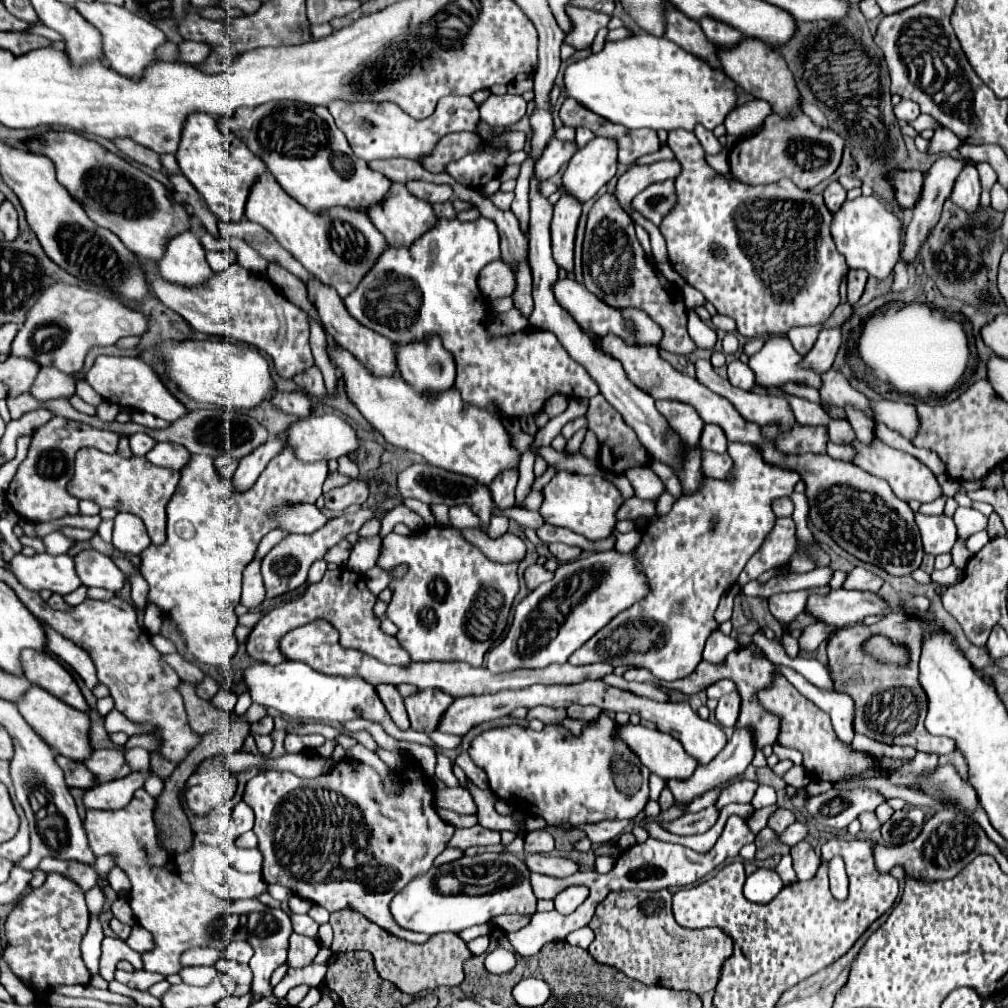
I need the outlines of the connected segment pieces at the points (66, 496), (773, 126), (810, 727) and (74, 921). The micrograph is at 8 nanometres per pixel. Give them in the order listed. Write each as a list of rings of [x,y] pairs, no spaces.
[[[52,417],[46,425],[34,431],[32,441],[34,443],[30,445],[28,457],[18,467],[6,491],[6,499],[20,517],[30,519],[34,523],[42,523],[78,513],[78,499],[66,491],[66,483],[74,473],[74,455],[82,447],[96,447],[106,453],[116,453],[118,433],[94,429],[86,423],[70,421],[64,417]]]
[[[802,111],[788,121],[772,113],[764,119],[760,133],[746,137],[744,141],[738,139],[732,145],[728,153],[730,173],[742,183],[750,185],[776,183],[778,179],[788,177],[792,183],[796,183],[796,187],[812,189],[836,171],[842,159],[842,147],[844,141],[840,135],[836,135],[832,129],[820,129]]]
[[[774,675],[772,683],[760,691],[756,691],[760,705],[770,711],[772,715],[780,717],[780,735],[778,741],[784,747],[794,747],[804,755],[804,767],[806,771],[816,777],[816,779],[824,779],[830,783],[842,781],[842,779],[852,779],[868,769],[884,769],[884,775],[890,777],[892,773],[896,773],[902,765],[908,765],[910,759],[886,759],[886,757],[874,757],[866,751],[856,751],[850,743],[844,743],[836,737],[832,723],[830,723],[830,715],[824,713],[816,703],[812,703],[810,699],[806,699],[792,683],[788,683],[788,679],[784,675]]]
[[[50,873],[42,887],[32,889],[6,919],[4,961],[14,975],[30,983],[35,992],[54,991],[59,985],[88,985],[90,971],[82,959],[80,943],[88,931],[88,909],[82,887],[60,875]]]

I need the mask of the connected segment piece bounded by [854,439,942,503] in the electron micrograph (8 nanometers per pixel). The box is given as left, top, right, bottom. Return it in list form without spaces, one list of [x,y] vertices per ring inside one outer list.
[[[880,439],[874,441],[872,447],[866,447],[862,445],[860,441],[854,441],[856,449],[858,449],[858,455],[854,459],[854,465],[858,465],[860,469],[884,479],[890,483],[892,491],[902,499],[902,501],[910,501],[910,499],[918,499],[920,503],[924,501],[932,501],[936,499],[938,495],[942,495],[942,489],[934,477],[934,473],[924,465],[920,463],[916,457],[904,453],[904,451],[898,451],[898,449],[892,449],[884,443],[880,443]]]

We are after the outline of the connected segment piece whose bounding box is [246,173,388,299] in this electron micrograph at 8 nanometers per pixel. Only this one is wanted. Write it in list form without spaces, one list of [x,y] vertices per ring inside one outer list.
[[[268,173],[254,183],[246,203],[246,217],[270,231],[296,261],[320,279],[320,283],[336,289],[342,299],[358,287],[388,247],[366,211],[348,211],[344,207],[324,213],[304,211],[304,207],[300,207],[300,203],[296,203]]]

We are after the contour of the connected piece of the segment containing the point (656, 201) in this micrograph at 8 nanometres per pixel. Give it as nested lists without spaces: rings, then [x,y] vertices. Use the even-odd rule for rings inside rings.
[[[668,179],[668,181],[662,181],[662,183],[648,185],[642,193],[638,193],[632,199],[632,203],[630,203],[632,211],[644,215],[654,225],[660,225],[662,217],[672,209],[672,203],[676,203],[672,183],[674,181]]]

